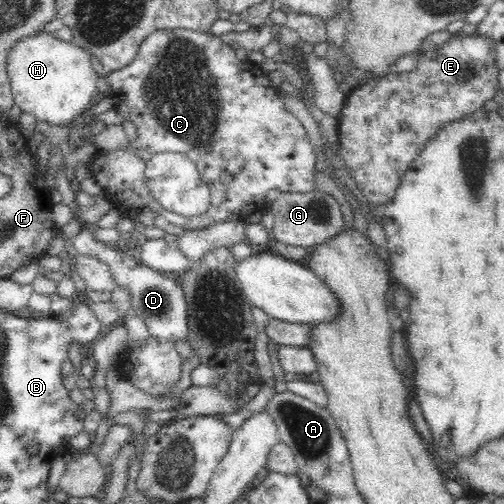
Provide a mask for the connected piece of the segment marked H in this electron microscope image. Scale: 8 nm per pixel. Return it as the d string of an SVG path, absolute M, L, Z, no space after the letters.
M46 31L16 40L16 44L12 44L12 48L8 50L6 64L4 64L16 106L20 107L23 112L34 115L36 120L42 120L42 122L56 125L62 124L62 122L71 122L72 119L87 110L91 101L99 98L96 92L98 75L92 69L90 55L78 45L75 46L70 41L58 39Z

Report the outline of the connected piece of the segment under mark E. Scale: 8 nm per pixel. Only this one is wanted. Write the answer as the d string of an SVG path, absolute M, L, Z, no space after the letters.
M474 34L460 37L456 35L438 49L423 52L416 68L410 72L386 73L384 76L378 76L376 79L370 79L365 84L357 84L351 88L346 93L347 98L345 99L344 106L342 106L338 116L336 116L336 119L338 119L338 144L350 176L352 176L354 182L358 185L361 193L368 199L368 202L376 207L382 207L389 200L392 200L405 172L411 167L414 159L420 154L425 144L430 139L433 139L440 129L446 128L446 126L452 124L455 120L463 119L465 116L470 115L471 112L483 109L484 104L496 96L498 89L498 71L496 71L496 65L494 65L494 58L492 56L492 39L488 39L484 35Z

